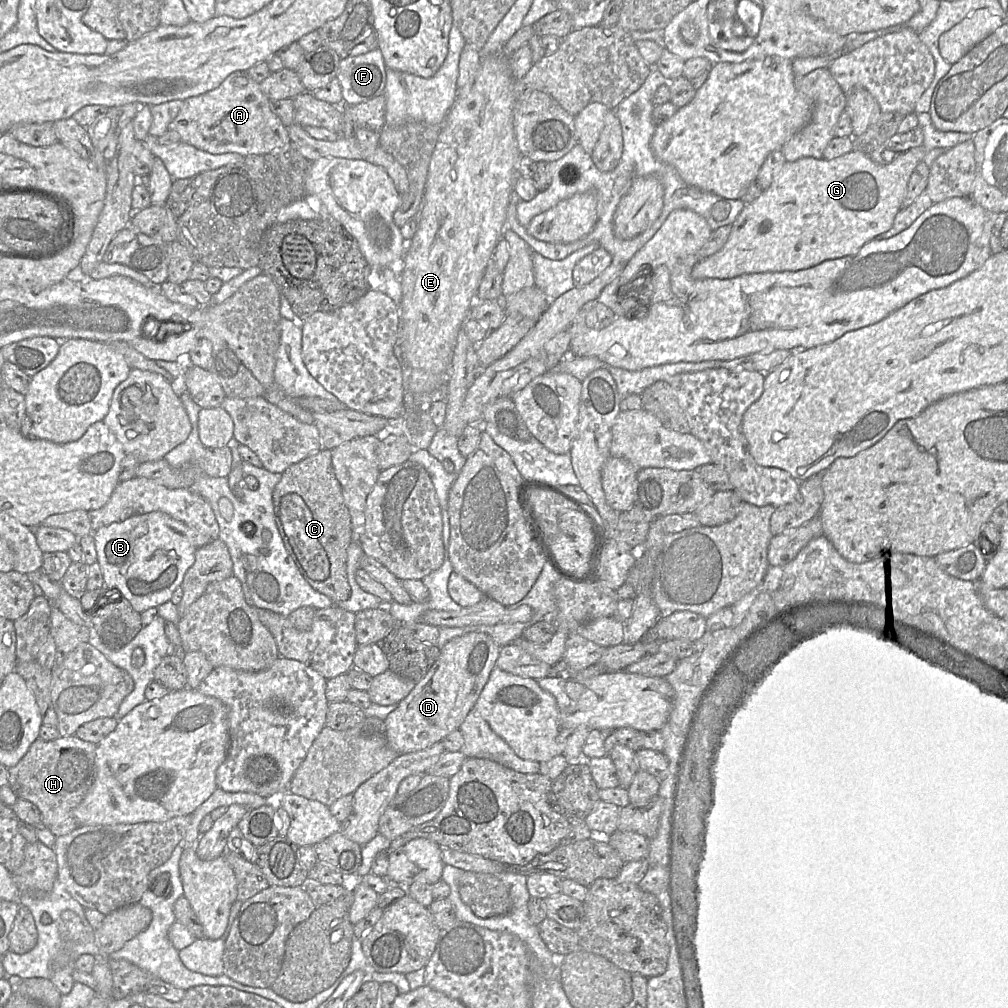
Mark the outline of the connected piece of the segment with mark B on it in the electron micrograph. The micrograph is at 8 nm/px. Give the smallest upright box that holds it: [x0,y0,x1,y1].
[92,511,197,614]

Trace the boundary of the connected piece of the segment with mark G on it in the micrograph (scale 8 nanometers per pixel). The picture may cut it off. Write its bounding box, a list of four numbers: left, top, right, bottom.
[691,146,927,279]

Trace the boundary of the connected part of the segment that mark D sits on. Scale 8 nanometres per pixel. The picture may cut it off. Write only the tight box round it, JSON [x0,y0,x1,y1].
[384,632,500,755]

